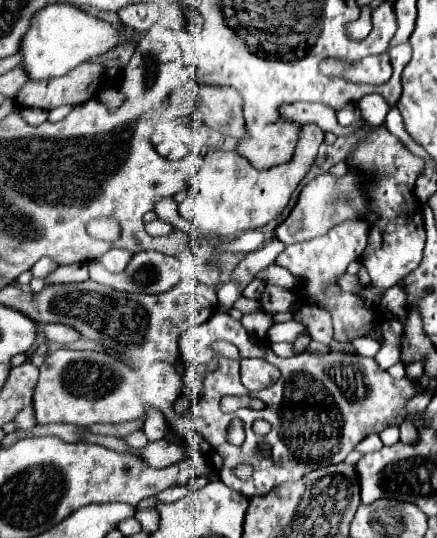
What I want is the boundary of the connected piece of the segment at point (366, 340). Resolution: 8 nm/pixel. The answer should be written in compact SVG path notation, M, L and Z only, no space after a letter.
M371 337L357 338L352 342L355 352L361 356L374 357L381 345Z

